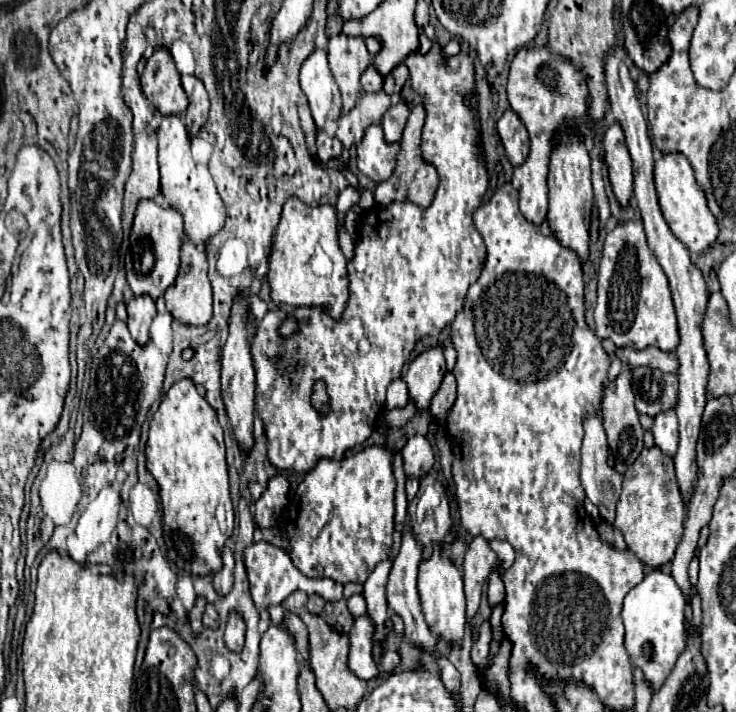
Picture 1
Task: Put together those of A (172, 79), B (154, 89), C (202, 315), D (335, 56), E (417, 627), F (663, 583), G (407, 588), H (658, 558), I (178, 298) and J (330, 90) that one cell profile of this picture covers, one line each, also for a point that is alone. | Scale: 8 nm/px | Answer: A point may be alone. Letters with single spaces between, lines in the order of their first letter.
A B
C I
D
E G
F
H
J

